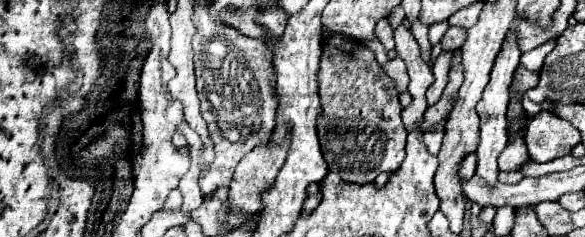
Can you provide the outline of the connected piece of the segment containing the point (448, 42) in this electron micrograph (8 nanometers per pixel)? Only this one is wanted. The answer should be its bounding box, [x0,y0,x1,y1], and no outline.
[441,27,467,51]

